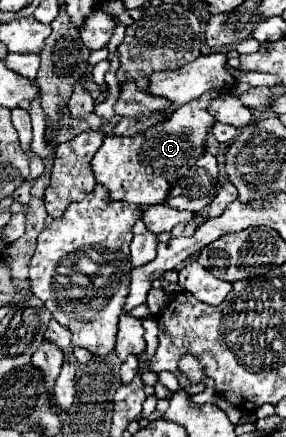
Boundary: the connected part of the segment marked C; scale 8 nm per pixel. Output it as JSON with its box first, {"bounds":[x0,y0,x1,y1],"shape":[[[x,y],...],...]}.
{"bounds":[92,91,222,205],"shape":[[[222,91],[204,93],[202,97],[178,107],[178,111],[146,129],[142,135],[108,135],[92,159],[96,181],[108,187],[110,197],[116,201],[138,205],[164,203],[166,191],[170,191],[170,187],[174,187],[174,183],[206,153],[206,135],[216,123],[208,113],[208,105],[218,95],[222,95]]]}

